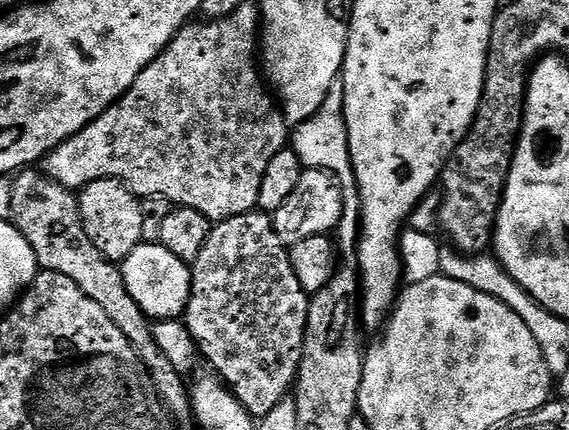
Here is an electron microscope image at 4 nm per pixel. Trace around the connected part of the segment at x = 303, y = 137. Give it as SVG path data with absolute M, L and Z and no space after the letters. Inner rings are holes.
M339 87L332 88L324 105L306 122L295 125L290 136L290 146L298 154L305 169L316 169L332 173L343 197L343 216L340 220L340 235L344 238L343 248L359 244L361 196L356 175L349 156L349 134L344 121L344 94Z

